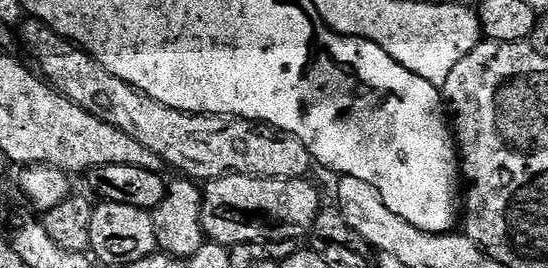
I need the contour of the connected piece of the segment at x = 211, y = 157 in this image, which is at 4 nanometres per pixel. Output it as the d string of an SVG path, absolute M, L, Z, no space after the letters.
M23 19L20 44L30 51L33 67L51 88L76 102L76 106L88 110L88 114L108 122L108 126L124 130L124 134L136 138L140 146L148 146L167 169L175 168L183 177L195 182L209 182L231 174L277 180L300 180L311 175L310 151L296 134L239 116L209 116L164 106L164 102L148 98L148 94L124 82L124 78L108 74L96 58L49 28L43 20Z

